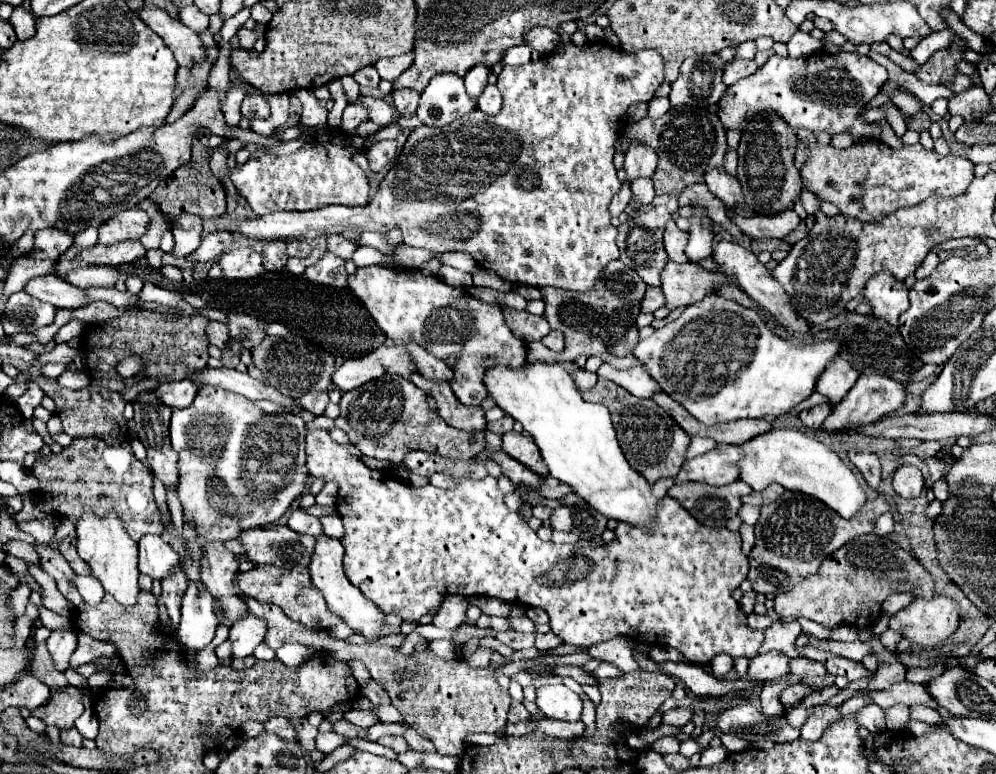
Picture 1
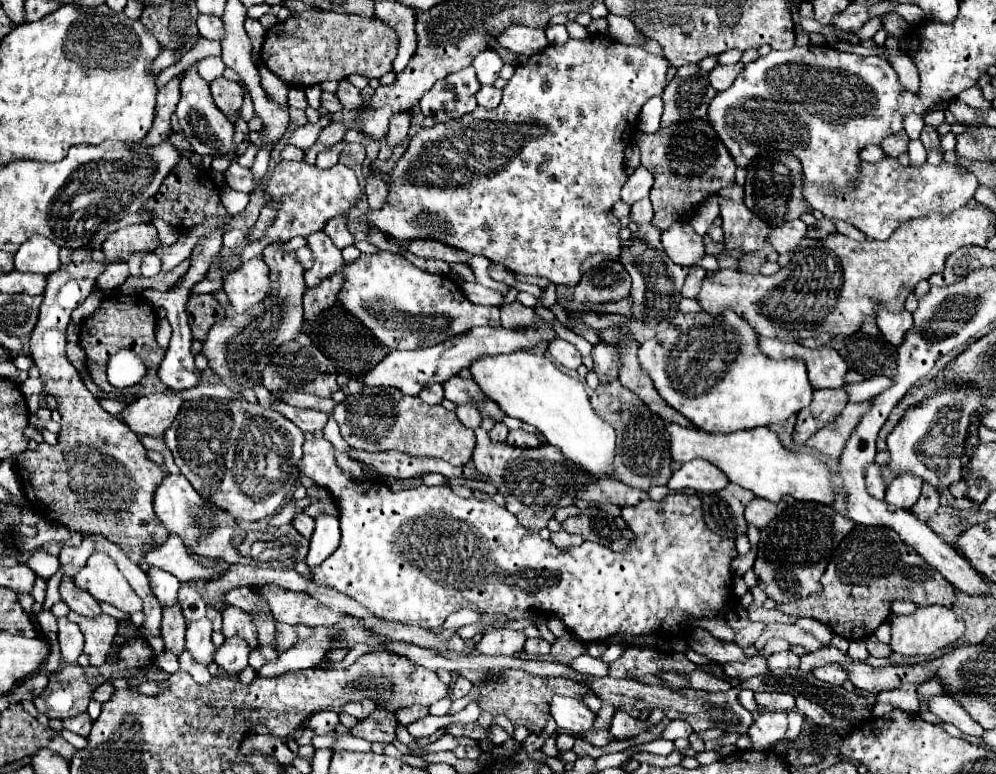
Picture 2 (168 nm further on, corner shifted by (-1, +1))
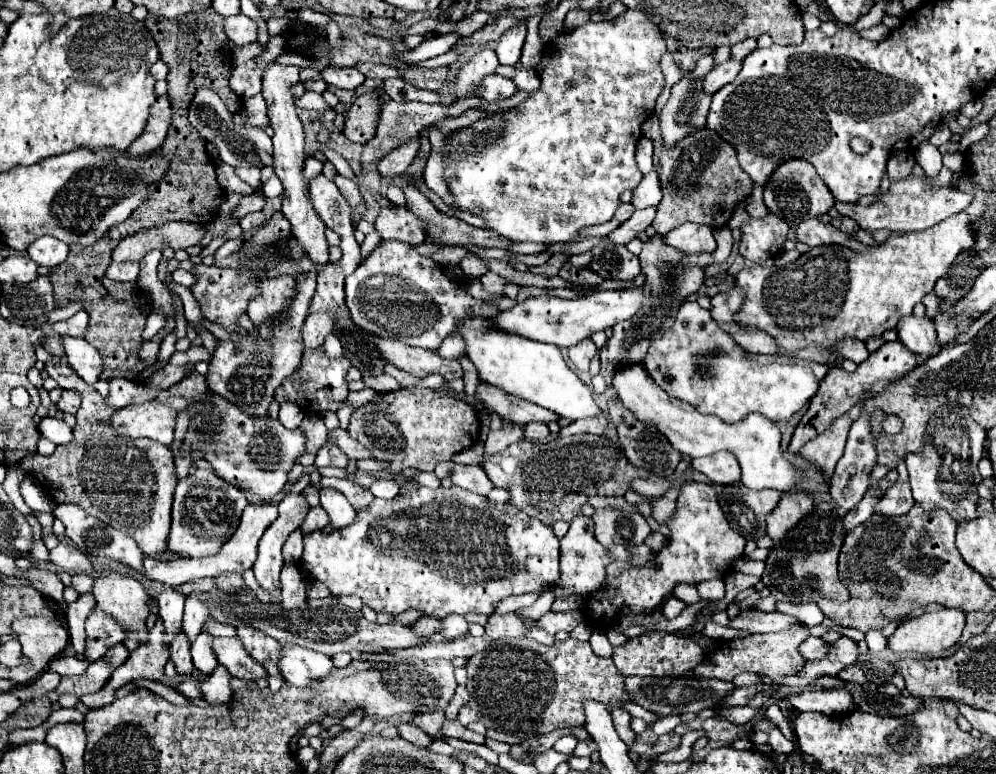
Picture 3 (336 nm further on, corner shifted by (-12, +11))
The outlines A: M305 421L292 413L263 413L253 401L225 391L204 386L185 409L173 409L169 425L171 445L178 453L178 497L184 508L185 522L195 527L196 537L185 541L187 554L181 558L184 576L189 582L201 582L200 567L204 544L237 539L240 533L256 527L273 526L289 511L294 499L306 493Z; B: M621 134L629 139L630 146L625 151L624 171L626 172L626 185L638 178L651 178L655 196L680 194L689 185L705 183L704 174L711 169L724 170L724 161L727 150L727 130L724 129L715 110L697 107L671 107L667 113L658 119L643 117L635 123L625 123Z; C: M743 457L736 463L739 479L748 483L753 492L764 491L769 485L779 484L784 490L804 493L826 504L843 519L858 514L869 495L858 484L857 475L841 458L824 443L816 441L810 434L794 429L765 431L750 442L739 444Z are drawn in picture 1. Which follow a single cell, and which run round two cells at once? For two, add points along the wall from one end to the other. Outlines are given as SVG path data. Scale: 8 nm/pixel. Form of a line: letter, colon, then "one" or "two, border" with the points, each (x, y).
A: one
B: two, border (630, 142), (643, 143), (655, 152), (657, 160), (652, 177)
C: one

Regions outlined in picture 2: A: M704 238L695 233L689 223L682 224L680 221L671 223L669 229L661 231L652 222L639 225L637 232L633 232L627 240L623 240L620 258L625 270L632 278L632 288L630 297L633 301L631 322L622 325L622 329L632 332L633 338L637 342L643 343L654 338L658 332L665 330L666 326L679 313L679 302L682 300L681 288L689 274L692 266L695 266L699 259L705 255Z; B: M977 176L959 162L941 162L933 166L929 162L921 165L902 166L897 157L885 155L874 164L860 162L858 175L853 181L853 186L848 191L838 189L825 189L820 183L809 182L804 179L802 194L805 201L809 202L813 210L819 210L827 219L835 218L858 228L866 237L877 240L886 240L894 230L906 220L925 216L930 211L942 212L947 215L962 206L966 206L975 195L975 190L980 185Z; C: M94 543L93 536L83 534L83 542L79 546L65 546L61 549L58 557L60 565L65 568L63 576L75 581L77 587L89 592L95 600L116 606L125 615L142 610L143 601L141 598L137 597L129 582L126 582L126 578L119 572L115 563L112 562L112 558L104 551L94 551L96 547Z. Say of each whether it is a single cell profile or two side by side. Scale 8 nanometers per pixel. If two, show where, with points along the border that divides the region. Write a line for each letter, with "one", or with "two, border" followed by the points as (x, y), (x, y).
A: two, border (662, 231), (660, 242), (665, 253), (675, 263), (691, 266)
B: one
C: two, border (94, 551), (74, 574), (74, 580)

